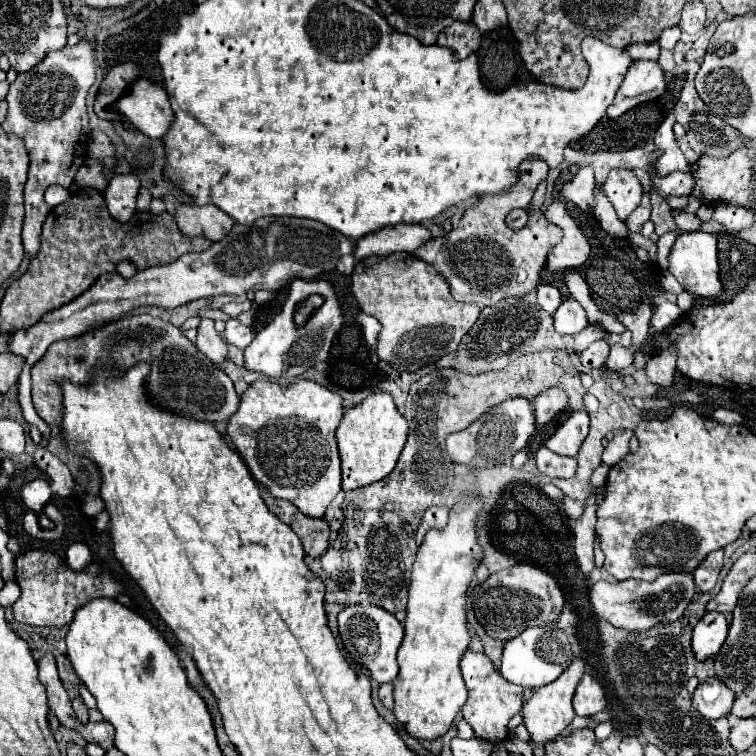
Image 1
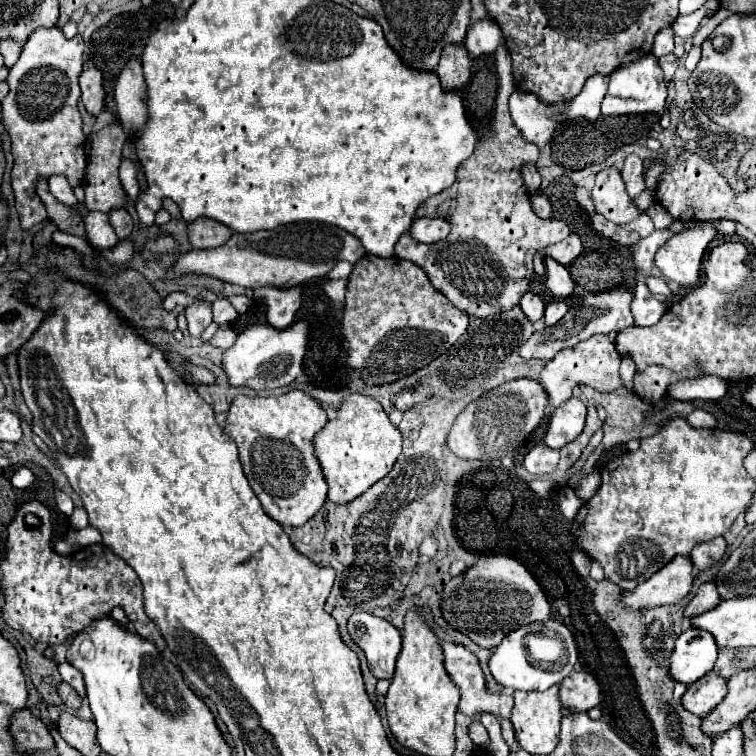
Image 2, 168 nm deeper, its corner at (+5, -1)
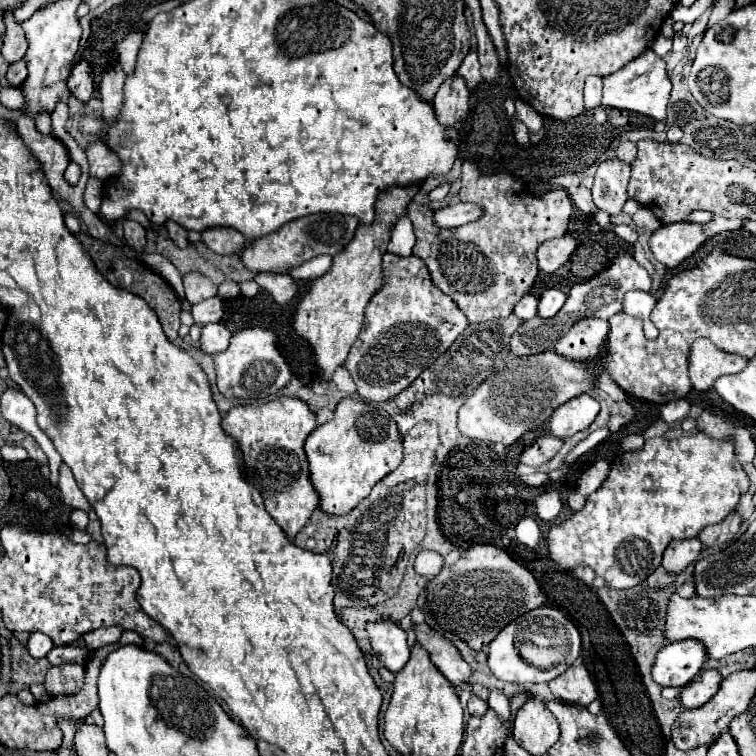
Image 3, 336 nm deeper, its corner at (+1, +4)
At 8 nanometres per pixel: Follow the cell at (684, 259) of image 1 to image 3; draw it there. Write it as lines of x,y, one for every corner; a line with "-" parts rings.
716,218
706,224
694,224
694,222
674,222
660,226
648,240
650,250
658,262
662,262
668,268
676,268
680,262
684,262
692,252
696,252
702,242
712,238
716,232
722,230
740,230
744,218

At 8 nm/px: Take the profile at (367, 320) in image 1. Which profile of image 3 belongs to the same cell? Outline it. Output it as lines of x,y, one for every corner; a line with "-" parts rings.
258,272
254,276
254,282
268,290
278,304
288,304
297,298
299,293
297,281
288,274
268,274

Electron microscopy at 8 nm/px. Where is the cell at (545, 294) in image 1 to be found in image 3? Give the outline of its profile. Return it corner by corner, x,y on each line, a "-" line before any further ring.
524,294
522,300
516,304
514,308
514,314
520,318
520,320
530,320
536,316
536,310
538,310
538,298
532,296
532,294

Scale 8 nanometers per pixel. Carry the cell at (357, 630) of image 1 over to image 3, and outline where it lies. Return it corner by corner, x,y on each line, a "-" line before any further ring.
390,620
368,624
366,630
368,630
370,642
372,642
372,648
378,660
390,672
402,670
410,658
410,646
406,640
406,632

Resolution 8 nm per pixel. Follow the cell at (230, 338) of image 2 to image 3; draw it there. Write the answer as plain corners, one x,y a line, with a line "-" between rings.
206,324
202,328
202,336
200,336
200,350
204,354
218,354
218,352
224,352
228,348
228,342
230,342
230,332
224,324

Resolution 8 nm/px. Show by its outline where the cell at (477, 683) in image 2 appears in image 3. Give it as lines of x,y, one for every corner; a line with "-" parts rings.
414,624
412,628
416,634
416,642
424,650
428,650
430,660
446,676
446,680
456,682
456,684
468,682
470,666
462,660
460,652
446,638
442,638
434,630
430,630
426,624

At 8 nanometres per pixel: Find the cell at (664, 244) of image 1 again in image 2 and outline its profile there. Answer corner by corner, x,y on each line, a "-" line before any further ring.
660,203
652,205
652,207
648,209
648,215
652,217
656,229
668,229
668,227
674,223
674,217
672,217
672,215
668,213
668,209
666,209
664,205
660,205

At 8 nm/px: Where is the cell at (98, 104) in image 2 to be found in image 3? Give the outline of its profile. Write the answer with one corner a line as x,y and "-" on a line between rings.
78,62
72,68
72,74
68,76
68,90
80,102
88,102
92,98
94,82
92,82
92,76
90,76
90,66
86,66
84,62

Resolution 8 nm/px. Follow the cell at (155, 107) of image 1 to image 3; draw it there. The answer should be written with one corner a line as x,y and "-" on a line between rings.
134,32
134,34
128,34
118,46
118,60
126,74
134,72
134,64
136,64
136,56
138,56
142,38
144,38
142,32

